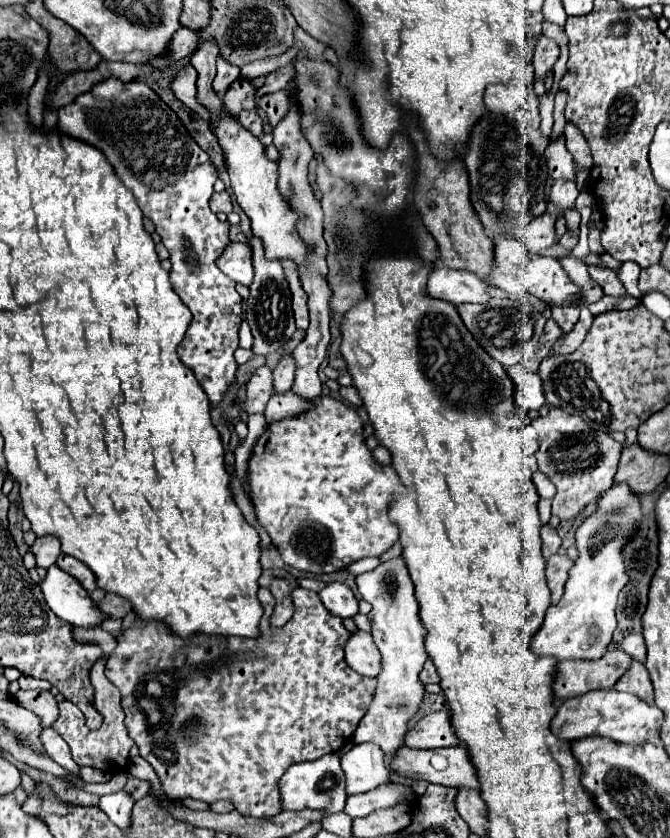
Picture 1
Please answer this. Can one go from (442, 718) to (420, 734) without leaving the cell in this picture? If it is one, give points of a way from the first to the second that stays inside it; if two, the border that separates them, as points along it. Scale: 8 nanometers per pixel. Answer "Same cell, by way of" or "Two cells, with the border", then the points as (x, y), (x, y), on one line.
Same cell, by way of (423, 734)

